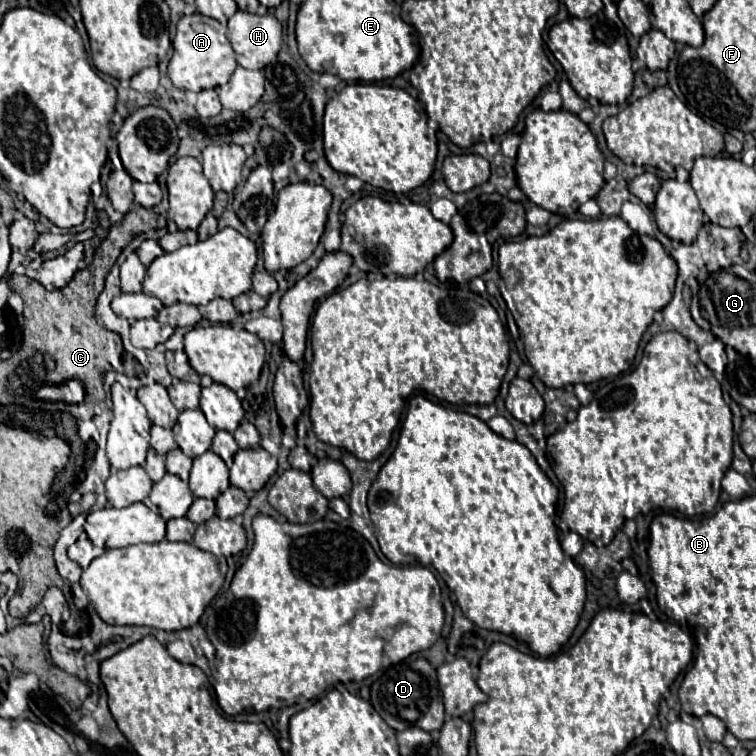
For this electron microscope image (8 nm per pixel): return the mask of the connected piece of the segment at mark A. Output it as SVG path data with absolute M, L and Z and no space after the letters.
M194 13L178 21L178 31L172 45L174 45L174 55L168 65L168 77L178 89L188 89L198 93L202 89L218 87L226 83L234 73L234 69L238 67L234 49L230 47L228 41L227 26L220 25L216 19L210 19L202 13Z

